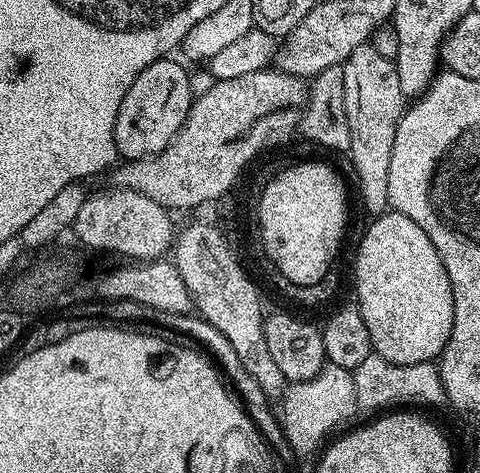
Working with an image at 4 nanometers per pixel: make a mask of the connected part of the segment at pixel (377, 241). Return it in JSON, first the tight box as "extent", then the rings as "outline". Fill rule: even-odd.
{"extent":[354,209,454,365],"outline":[[[389,209],[383,215],[375,216],[371,222],[372,224],[365,229],[364,236],[361,237],[360,244],[356,247],[356,299],[354,303],[360,308],[362,321],[366,321],[366,329],[370,329],[372,350],[394,365],[418,365],[439,360],[445,345],[452,338],[452,326],[454,325],[454,293],[450,285],[450,277],[446,277],[442,257],[438,257],[438,249],[434,249],[430,237],[426,237],[426,233],[422,233],[422,229],[418,229],[418,225],[414,225],[414,221],[410,221],[410,217],[402,213]]]}

